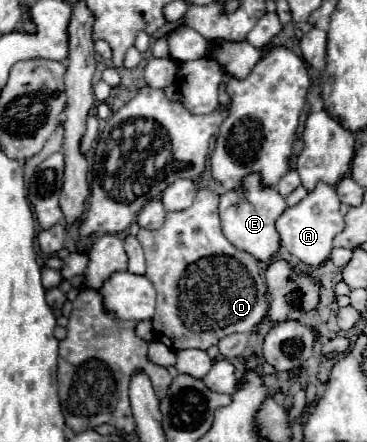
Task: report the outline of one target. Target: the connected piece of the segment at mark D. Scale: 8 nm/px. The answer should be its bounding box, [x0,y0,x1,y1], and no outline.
[137,188,267,352]

